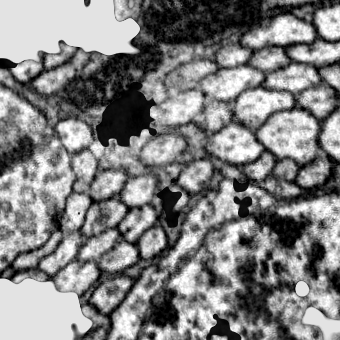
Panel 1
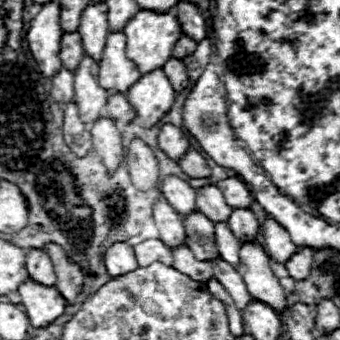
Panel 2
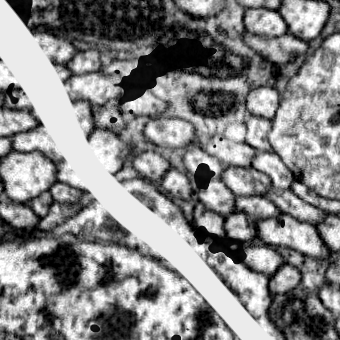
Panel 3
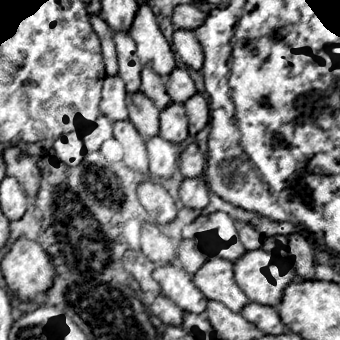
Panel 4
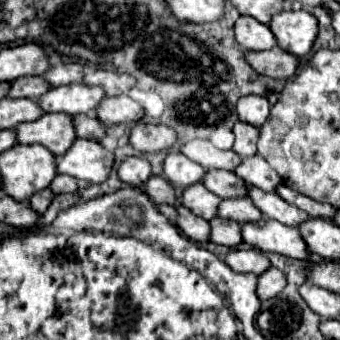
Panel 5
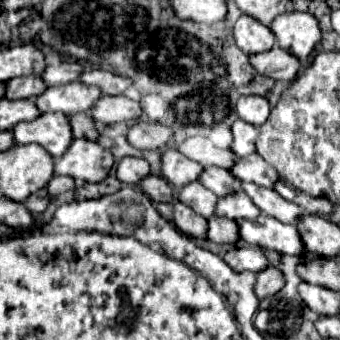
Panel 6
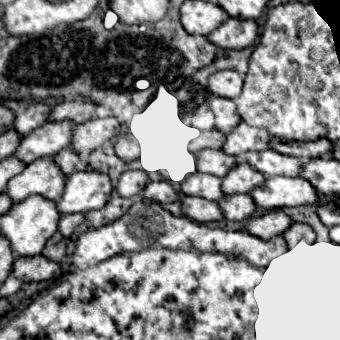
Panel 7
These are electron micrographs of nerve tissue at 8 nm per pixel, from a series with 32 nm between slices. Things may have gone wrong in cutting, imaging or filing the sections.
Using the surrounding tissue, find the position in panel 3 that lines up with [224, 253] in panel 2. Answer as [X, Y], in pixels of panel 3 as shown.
[270, 206]

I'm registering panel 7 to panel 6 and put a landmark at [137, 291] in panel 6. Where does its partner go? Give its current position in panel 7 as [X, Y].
[182, 295]

